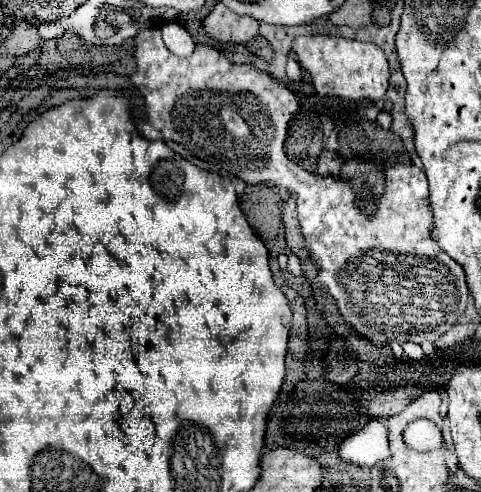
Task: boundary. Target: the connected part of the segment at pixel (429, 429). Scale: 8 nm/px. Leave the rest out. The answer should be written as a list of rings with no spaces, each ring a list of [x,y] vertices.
[[[416,420],[406,428],[406,444],[410,448],[416,448],[418,452],[428,452],[432,448],[440,448],[440,444],[444,444],[440,430],[436,428],[436,424],[432,424],[430,420]]]

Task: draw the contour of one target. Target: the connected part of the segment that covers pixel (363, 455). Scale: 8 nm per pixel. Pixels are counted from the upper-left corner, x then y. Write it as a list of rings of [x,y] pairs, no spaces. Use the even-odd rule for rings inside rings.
[[[372,420],[360,432],[348,436],[338,454],[342,460],[358,464],[362,468],[374,468],[388,460],[388,434],[378,434],[378,420]]]

